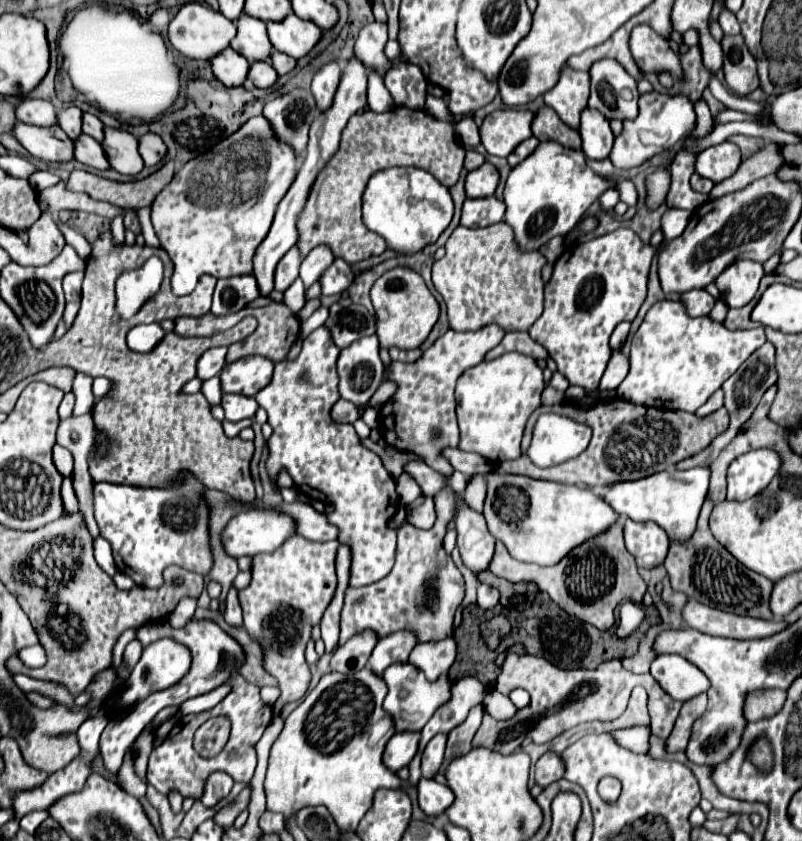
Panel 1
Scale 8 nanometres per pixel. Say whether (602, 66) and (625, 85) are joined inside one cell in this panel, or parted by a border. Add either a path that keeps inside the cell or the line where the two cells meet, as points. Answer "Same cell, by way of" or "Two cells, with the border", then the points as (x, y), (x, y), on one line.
Same cell, by way of (617, 71)

